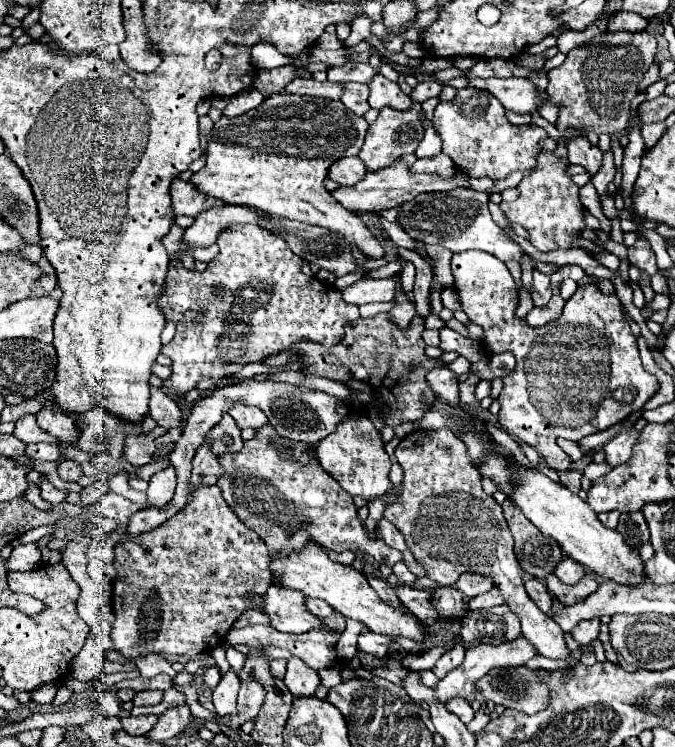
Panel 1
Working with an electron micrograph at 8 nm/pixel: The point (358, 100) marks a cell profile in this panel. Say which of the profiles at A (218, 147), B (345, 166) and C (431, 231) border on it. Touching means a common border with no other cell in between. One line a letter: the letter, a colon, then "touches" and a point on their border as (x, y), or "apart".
A: touches (350, 109)
B: apart
C: apart

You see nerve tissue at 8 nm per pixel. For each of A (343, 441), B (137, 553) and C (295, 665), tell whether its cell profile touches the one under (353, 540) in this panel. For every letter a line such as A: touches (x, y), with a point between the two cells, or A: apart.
A: touches (334, 479)
B: touches (242, 521)
C: apart

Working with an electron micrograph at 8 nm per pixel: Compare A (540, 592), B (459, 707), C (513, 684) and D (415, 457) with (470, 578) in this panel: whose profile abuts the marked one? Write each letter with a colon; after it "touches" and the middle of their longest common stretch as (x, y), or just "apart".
A: apart
B: apart
C: apart
D: touches (476, 572)

